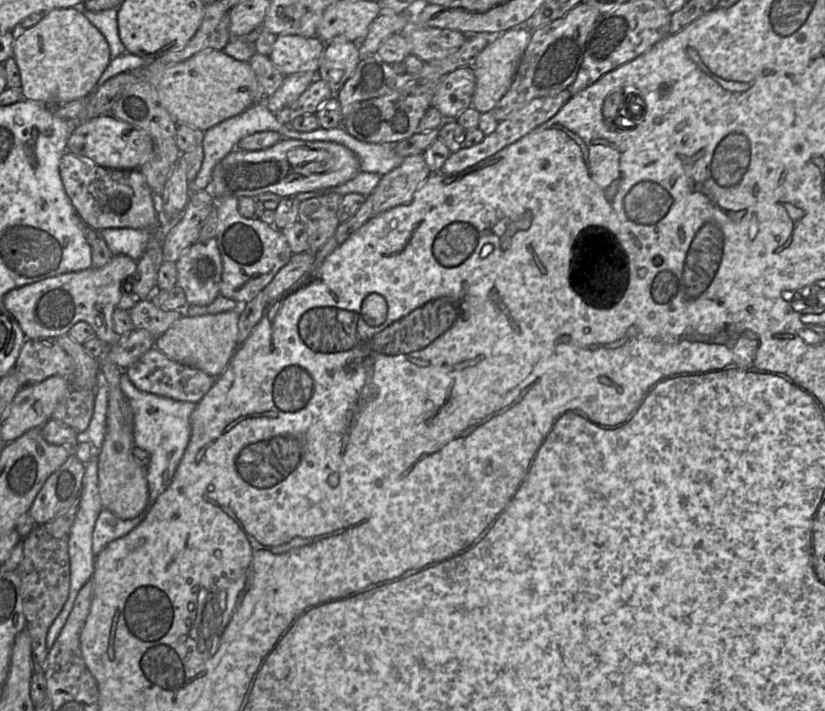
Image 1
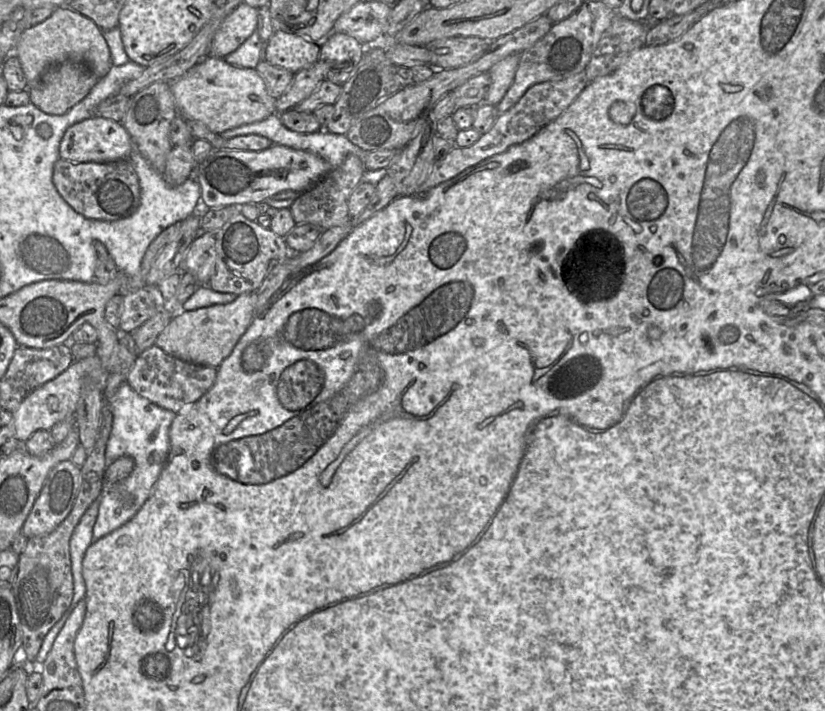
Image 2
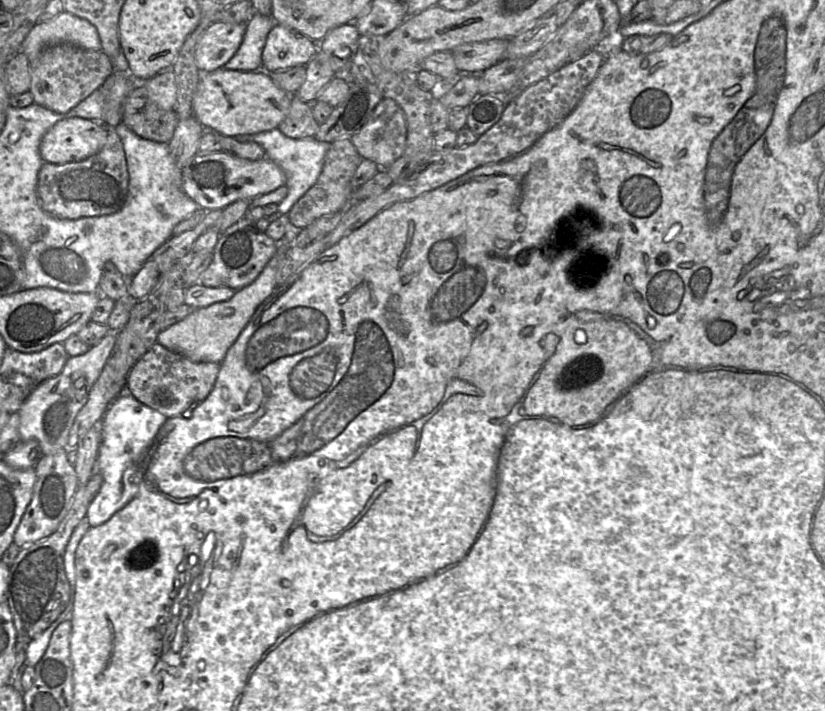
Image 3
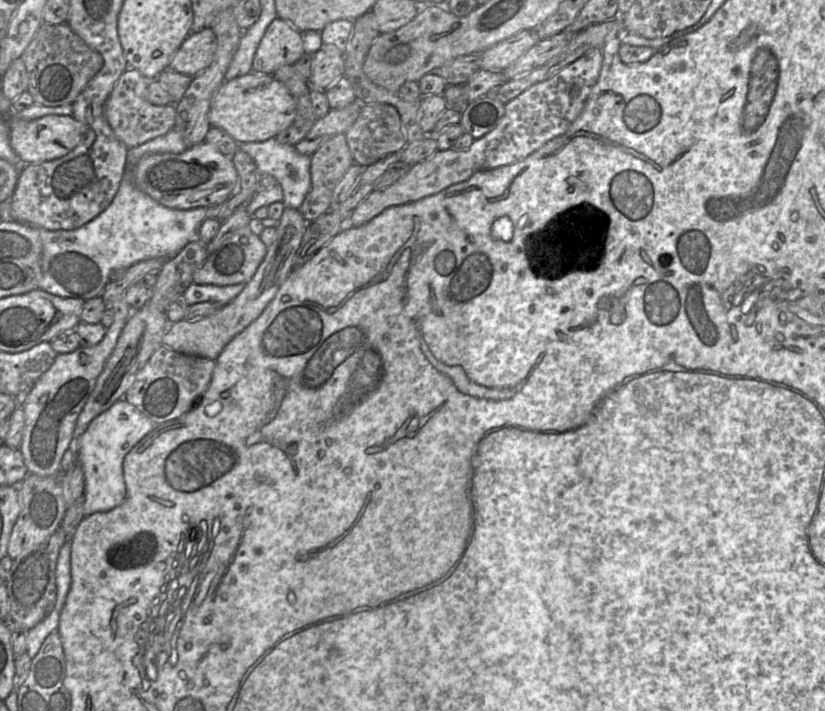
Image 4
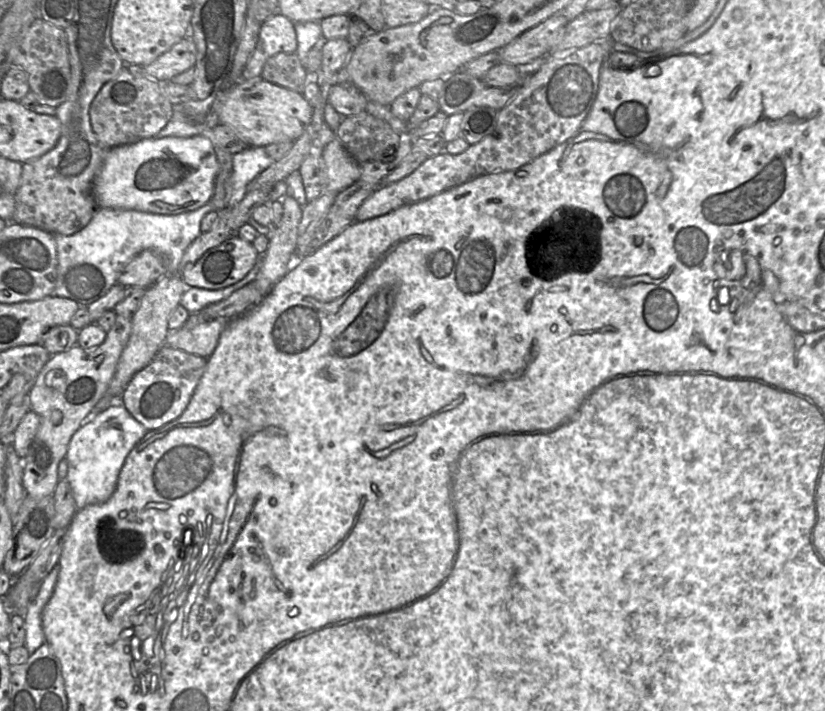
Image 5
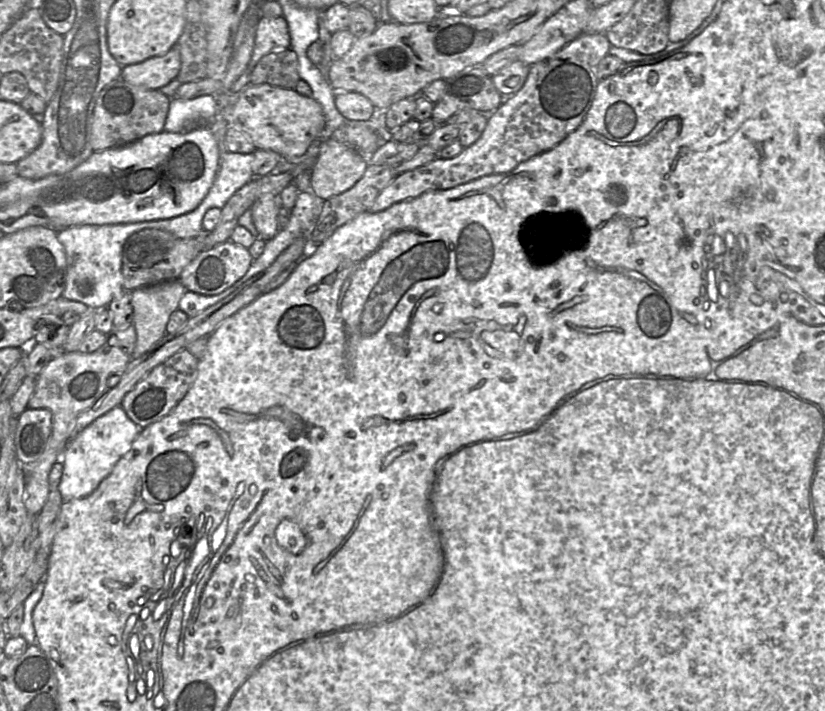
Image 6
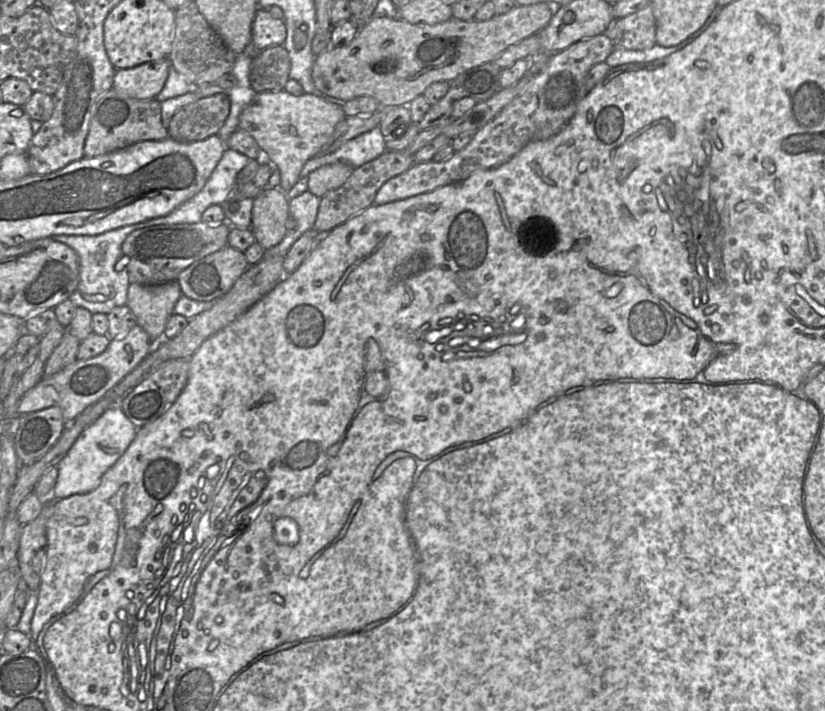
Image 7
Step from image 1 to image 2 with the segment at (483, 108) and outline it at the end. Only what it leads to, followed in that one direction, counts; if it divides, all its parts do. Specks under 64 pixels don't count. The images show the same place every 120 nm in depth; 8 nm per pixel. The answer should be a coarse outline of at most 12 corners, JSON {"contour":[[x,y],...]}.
{"contour":[[520,54],[496,63],[483,103],[497,106],[514,81]]}

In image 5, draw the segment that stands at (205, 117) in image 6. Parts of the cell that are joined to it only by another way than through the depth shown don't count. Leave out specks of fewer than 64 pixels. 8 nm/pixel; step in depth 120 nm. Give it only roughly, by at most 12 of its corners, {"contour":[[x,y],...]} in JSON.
{"contour":[[174,106],[170,121],[155,138],[209,135],[218,119],[211,110],[194,123]]}

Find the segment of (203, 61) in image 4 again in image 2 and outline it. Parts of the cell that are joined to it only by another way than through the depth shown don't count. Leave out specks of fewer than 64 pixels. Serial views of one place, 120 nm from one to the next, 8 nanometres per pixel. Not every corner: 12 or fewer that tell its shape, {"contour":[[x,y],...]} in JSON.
{"contour":[[242,2],[217,29],[210,55],[224,58],[257,29]]}

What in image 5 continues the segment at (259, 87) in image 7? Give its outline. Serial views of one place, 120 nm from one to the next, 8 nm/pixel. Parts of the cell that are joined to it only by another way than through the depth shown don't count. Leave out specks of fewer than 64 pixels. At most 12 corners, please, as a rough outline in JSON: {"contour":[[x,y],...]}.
{"contour":[[296,53],[270,57],[262,79],[303,94],[309,73]]}

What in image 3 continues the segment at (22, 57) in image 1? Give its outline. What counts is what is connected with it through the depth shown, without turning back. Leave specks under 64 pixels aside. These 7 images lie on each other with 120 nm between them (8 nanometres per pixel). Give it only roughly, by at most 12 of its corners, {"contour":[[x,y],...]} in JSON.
{"contour":[[62,11],[22,42],[31,61],[57,43],[102,50],[94,25]]}

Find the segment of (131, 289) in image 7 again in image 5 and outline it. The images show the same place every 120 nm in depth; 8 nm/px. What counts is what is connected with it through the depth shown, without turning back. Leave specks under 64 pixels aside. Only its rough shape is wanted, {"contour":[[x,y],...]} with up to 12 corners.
{"contour":[[166,274],[146,289],[95,412],[107,409],[165,345],[186,284]]}

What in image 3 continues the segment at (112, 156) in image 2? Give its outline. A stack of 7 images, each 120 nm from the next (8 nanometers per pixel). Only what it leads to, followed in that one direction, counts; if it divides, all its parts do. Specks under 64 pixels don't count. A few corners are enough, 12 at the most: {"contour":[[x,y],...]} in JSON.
{"contour":[[70,117],[43,136],[43,162],[65,164],[98,153],[100,122]]}

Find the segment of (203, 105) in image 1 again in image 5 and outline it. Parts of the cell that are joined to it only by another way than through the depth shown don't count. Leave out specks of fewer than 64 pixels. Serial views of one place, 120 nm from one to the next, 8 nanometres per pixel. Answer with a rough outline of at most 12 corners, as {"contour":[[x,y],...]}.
{"contour":[[261,77],[212,110],[248,147],[296,141],[313,107]]}

